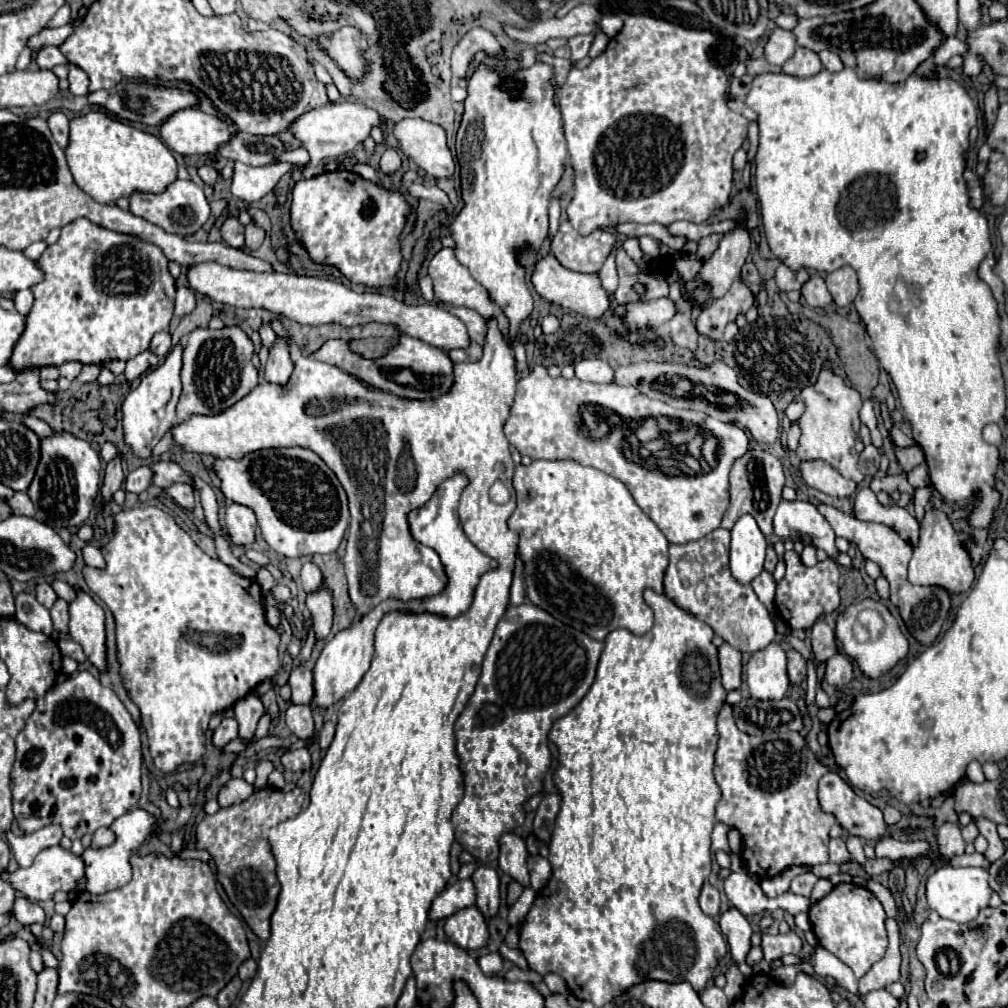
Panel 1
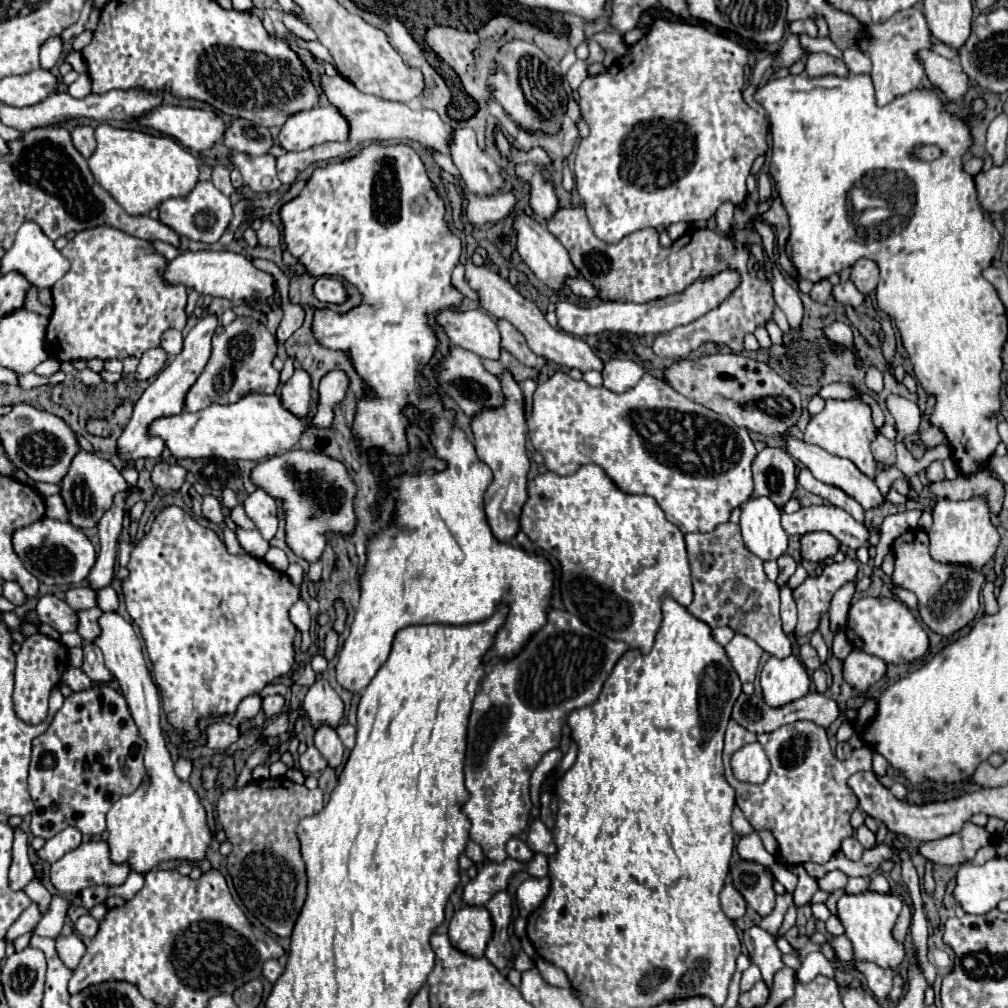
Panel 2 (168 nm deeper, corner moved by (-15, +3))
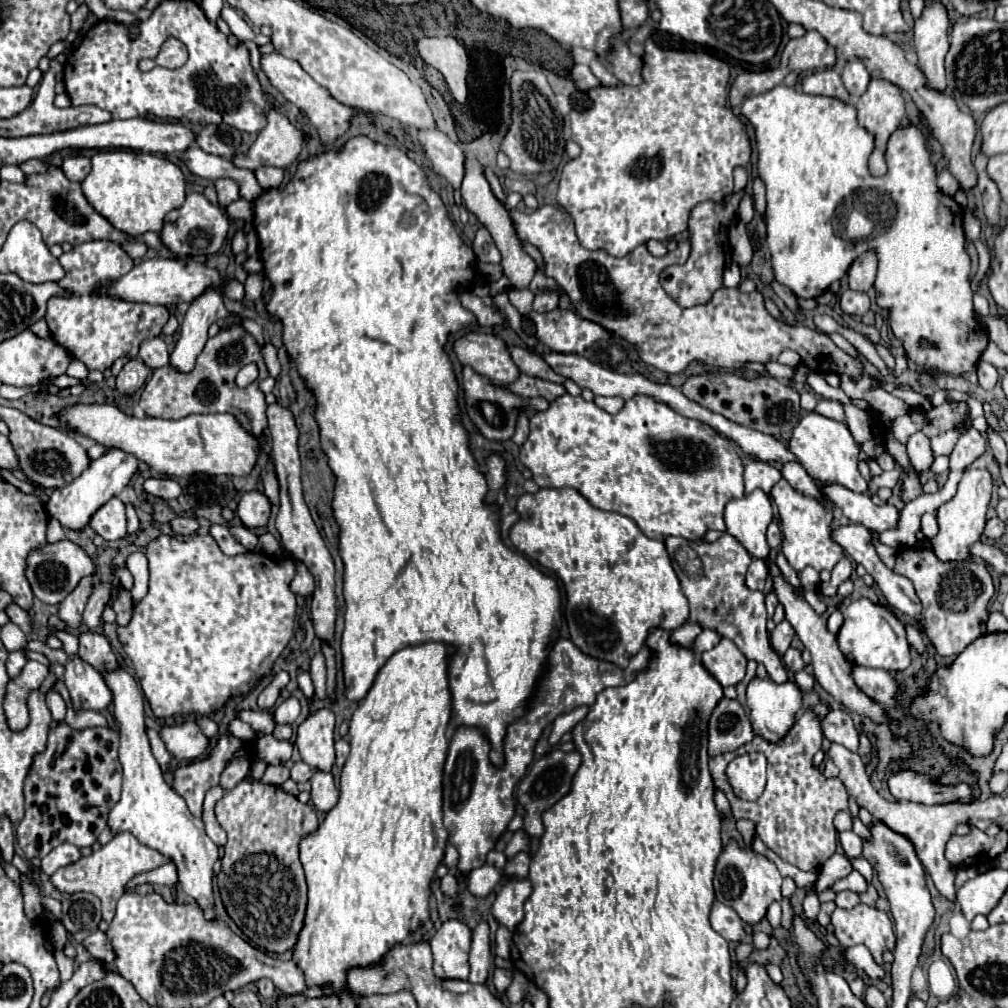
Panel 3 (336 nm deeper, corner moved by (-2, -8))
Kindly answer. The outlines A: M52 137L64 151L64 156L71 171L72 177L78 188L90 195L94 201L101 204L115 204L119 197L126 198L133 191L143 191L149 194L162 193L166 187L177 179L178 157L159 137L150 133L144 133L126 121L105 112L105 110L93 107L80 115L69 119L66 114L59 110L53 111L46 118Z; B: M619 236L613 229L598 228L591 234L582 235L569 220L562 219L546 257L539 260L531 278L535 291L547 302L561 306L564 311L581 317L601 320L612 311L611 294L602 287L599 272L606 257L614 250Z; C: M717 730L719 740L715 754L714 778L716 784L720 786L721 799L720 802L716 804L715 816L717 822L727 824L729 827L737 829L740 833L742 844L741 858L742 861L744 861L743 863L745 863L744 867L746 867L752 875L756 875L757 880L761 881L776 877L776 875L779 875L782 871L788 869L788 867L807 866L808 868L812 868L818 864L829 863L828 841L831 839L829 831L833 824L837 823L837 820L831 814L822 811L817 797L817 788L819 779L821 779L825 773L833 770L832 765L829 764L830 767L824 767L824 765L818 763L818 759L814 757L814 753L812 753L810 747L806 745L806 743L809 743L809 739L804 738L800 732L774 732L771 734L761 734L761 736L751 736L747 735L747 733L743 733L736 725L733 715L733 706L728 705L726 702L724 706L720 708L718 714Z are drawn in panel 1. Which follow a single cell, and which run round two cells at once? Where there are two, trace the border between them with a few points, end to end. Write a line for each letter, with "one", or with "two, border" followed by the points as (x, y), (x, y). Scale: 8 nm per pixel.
A: two, border (69, 119), (67, 144), (63, 150)
B: two, border (550, 254), (563, 266), (572, 270), (578, 272), (598, 272)
C: one

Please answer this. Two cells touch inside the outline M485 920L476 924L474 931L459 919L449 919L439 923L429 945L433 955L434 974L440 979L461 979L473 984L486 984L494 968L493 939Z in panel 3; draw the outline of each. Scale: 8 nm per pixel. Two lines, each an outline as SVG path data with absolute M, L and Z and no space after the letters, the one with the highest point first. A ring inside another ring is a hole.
M459 919L439 923L429 945L434 974L440 979L468 980L473 931Z
M482 920L476 924L469 952L470 974L467 981L470 983L486 984L494 968L493 939L490 933L487 921Z

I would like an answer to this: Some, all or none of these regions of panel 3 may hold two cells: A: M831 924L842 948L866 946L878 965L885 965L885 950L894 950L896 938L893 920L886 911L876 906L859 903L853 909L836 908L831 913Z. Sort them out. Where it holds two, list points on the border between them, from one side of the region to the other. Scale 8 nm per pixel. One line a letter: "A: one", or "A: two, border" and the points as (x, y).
A: one

